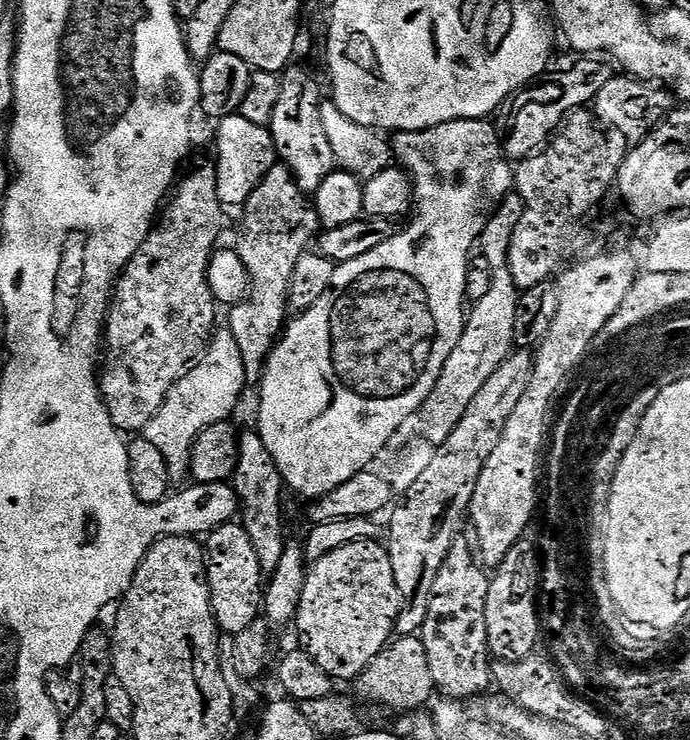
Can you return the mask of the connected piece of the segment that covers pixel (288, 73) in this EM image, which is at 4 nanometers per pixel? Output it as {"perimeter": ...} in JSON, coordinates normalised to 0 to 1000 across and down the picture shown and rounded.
{"perimeter":[[[429,91],[413,92],[406,103],[403,143],[397,146],[391,177],[404,220],[417,226],[426,246],[432,246],[432,257],[457,262],[474,238],[488,231],[487,215],[467,172],[464,114],[443,93]]]}

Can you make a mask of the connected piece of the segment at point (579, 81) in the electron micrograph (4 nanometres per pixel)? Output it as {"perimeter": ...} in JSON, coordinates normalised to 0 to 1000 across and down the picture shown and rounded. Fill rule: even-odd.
{"perimeter":[[[841,78],[830,92],[823,92],[819,97],[796,96],[783,104],[781,118],[800,119],[796,124],[767,123],[765,131],[759,135],[759,142],[748,151],[748,164],[742,168],[742,180],[733,184],[729,191],[732,207],[743,218],[752,219],[761,211],[780,211],[800,192],[817,158],[848,143],[857,142],[862,136],[867,122],[884,111],[890,100],[890,92],[886,85],[877,84],[870,78]],[[871,81],[871,82],[870,82]],[[881,85],[881,86],[874,86]],[[771,124],[771,126],[770,126]]]}

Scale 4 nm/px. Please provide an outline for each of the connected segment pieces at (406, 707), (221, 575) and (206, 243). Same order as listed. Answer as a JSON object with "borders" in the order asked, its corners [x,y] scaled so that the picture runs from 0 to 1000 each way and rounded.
{"borders":[[[[607,858],[580,859],[570,864],[555,878],[541,889],[536,900],[513,920],[514,939],[523,947],[535,946],[539,951],[552,951],[572,965],[607,962],[632,935],[629,916],[623,912],[623,895],[617,891],[617,873]]],[[[338,705],[299,724],[299,772],[307,809],[307,828],[313,847],[325,857],[357,851],[380,832],[380,801],[386,793],[386,774],[374,765],[374,749],[357,722],[352,707]]],[[[312,220],[293,223],[290,232],[264,243],[254,250],[252,264],[248,266],[249,277],[246,270],[242,277],[243,288],[242,281],[236,288],[238,299],[233,303],[230,299],[222,307],[206,332],[200,332],[194,349],[188,349],[188,354],[174,369],[157,412],[154,480],[149,482],[148,501],[142,512],[145,531],[151,547],[157,550],[159,565],[165,576],[180,586],[207,585],[209,577],[229,559],[246,526],[296,480],[299,466],[306,461],[314,442],[316,408],[309,403],[301,385],[301,355],[310,336],[320,328],[319,312],[325,308],[328,281],[316,268]]]]}

